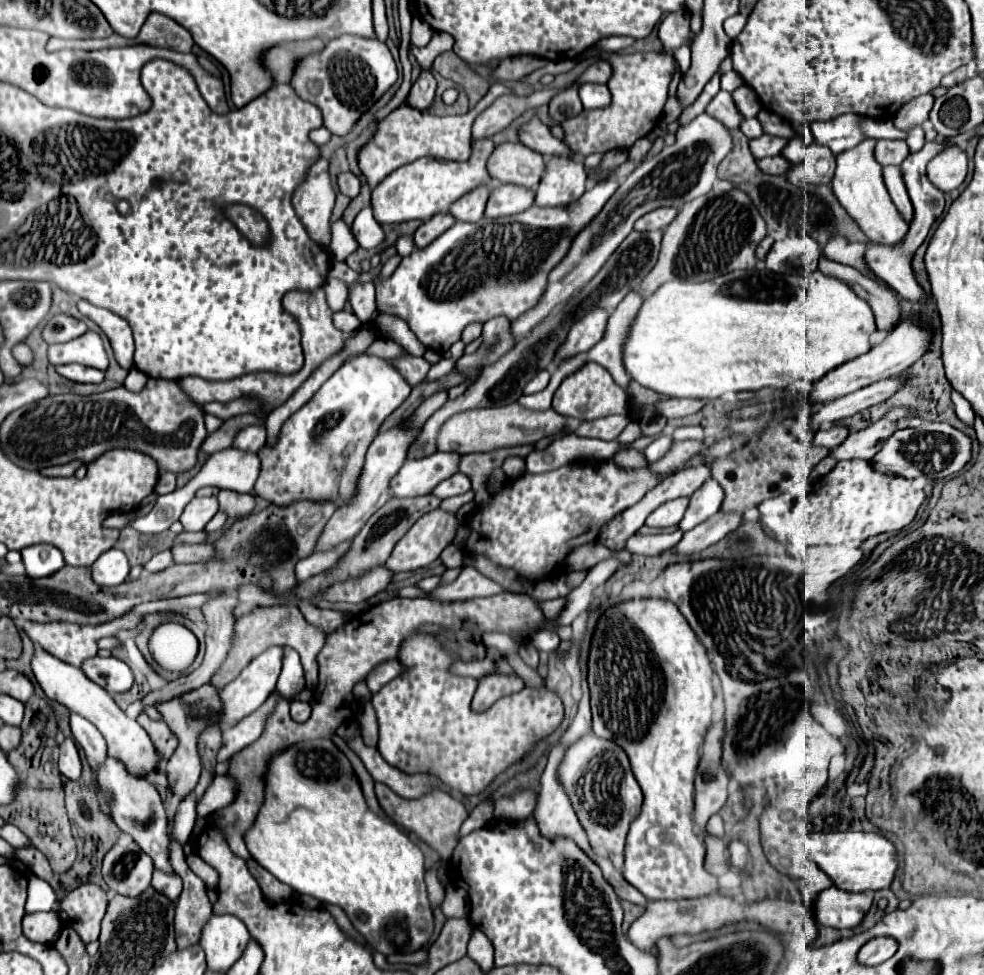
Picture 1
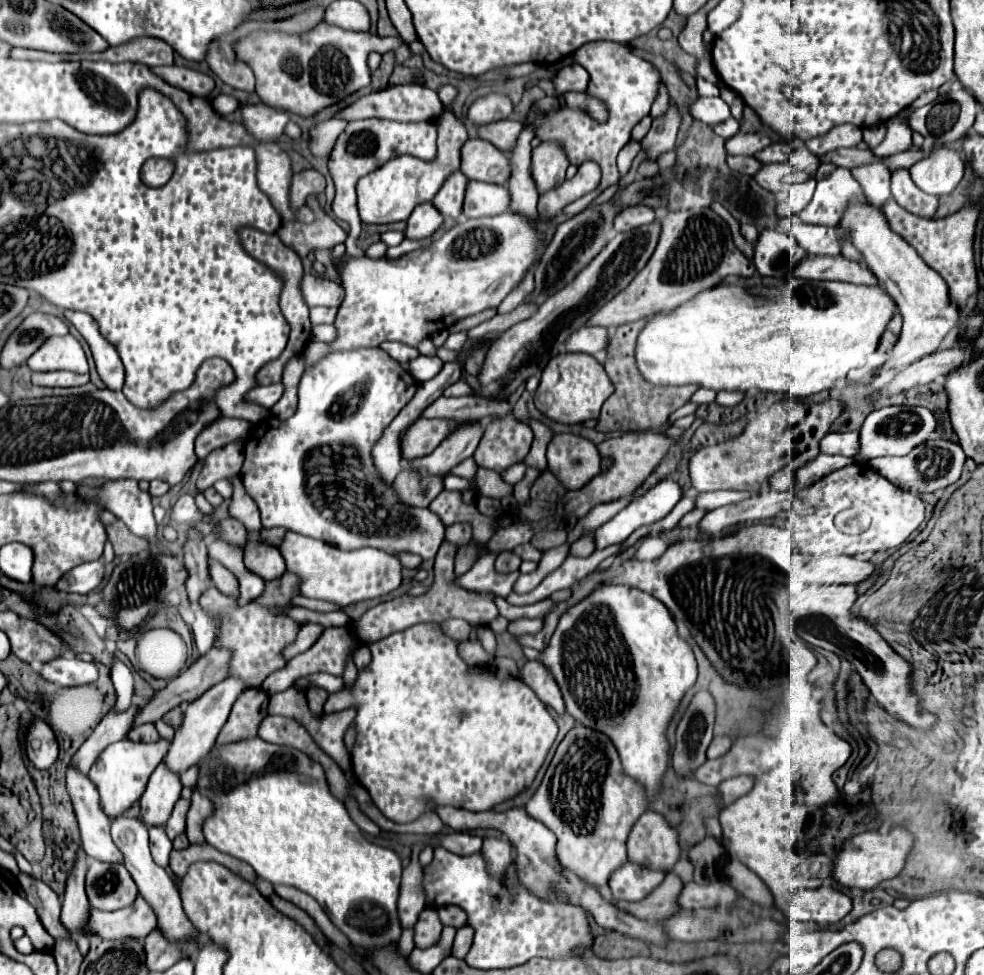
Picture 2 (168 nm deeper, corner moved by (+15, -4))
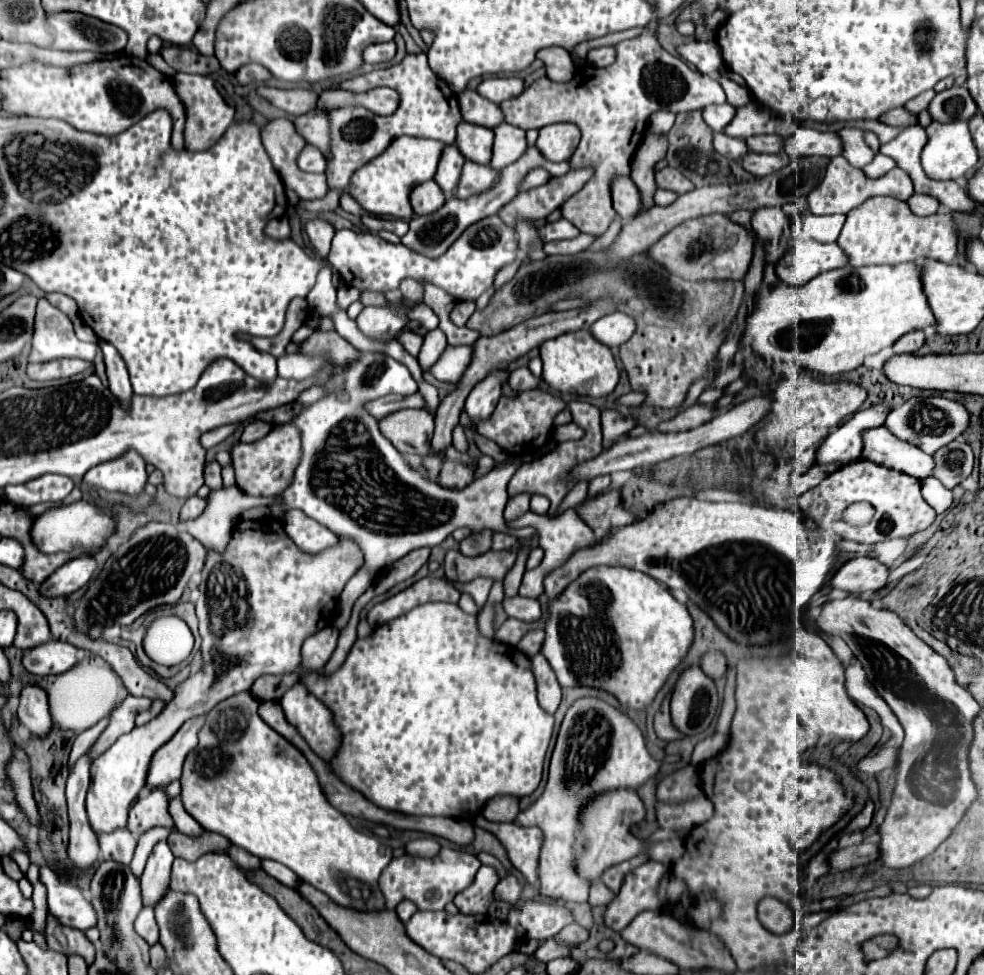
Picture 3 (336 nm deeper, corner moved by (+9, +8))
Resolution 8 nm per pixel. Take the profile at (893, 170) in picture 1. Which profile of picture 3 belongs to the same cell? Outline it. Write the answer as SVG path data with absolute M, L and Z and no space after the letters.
M838 129L838 137L842 139L842 157L852 165L862 169L874 159L874 151L866 145L864 141L864 131L862 129Z

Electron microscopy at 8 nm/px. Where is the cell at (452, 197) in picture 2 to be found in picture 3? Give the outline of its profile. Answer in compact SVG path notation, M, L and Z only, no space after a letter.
M448 145L446 151L442 153L442 161L438 163L438 171L434 175L434 181L440 185L440 189L444 191L446 197L450 197L454 193L464 161L466 159L462 157L462 153L458 151L456 145Z

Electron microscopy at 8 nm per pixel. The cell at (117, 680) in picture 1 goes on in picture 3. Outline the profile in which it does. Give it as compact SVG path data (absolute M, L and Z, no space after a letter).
M50 639L24 651L22 665L34 675L58 675L78 663L78 649L70 643Z

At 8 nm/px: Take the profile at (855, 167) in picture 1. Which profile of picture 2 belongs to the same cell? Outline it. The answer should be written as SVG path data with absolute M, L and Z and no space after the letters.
M848 203L838 229L842 229L846 233L846 241L860 251L866 265L882 281L886 291L892 295L898 313L902 315L902 331L898 335L896 347L888 351L886 361L874 371L874 377L884 371L898 371L902 367L908 367L916 359L934 353L948 331L958 325L958 311L948 297L944 279L920 259L920 255L904 237L896 235L896 231L888 227L888 219L884 219L884 213L870 203Z

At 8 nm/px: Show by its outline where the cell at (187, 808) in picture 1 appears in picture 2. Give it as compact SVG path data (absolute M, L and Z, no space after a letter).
M164 825L160 827L150 827L150 849L152 849L152 857L158 865L166 867L168 865L168 857L172 851L172 841L168 839Z

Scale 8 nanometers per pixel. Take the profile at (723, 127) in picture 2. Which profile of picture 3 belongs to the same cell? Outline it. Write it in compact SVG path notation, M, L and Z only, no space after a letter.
M722 103L722 105L710 105L706 109L702 109L702 119L706 121L708 127L712 127L714 131L722 131L736 115L736 109L730 103Z

